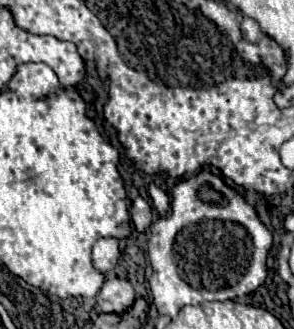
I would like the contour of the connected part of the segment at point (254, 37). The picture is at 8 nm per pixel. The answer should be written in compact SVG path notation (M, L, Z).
M245 17L243 19L240 29L243 31L243 37L247 41L251 41L251 43L257 43L263 37L263 31L261 31L259 23L255 19L251 19L251 17Z

